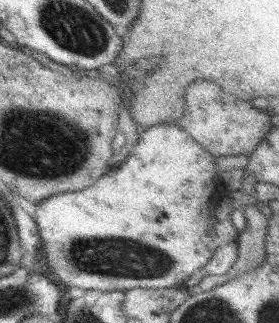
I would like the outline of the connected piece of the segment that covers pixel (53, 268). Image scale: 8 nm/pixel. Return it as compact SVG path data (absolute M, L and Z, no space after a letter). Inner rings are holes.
M158 122L144 130L140 134L133 147L132 154L122 162L124 168L120 168L120 176L108 173L108 170L90 186L78 192L61 192L54 196L48 196L48 200L42 200L36 204L36 218L34 222L37 226L39 244L44 248L44 266L46 275L50 276L56 283L61 283L65 287L73 290L74 293L80 290L95 290L100 292L127 291L133 288L160 289L172 287L180 284L198 268L202 268L212 256L212 253L221 243L220 239L214 236L214 218L211 214L210 204L212 196L216 196L222 186L218 173L215 172L215 159L206 150L202 149L186 132L182 132L177 125L168 122Z

